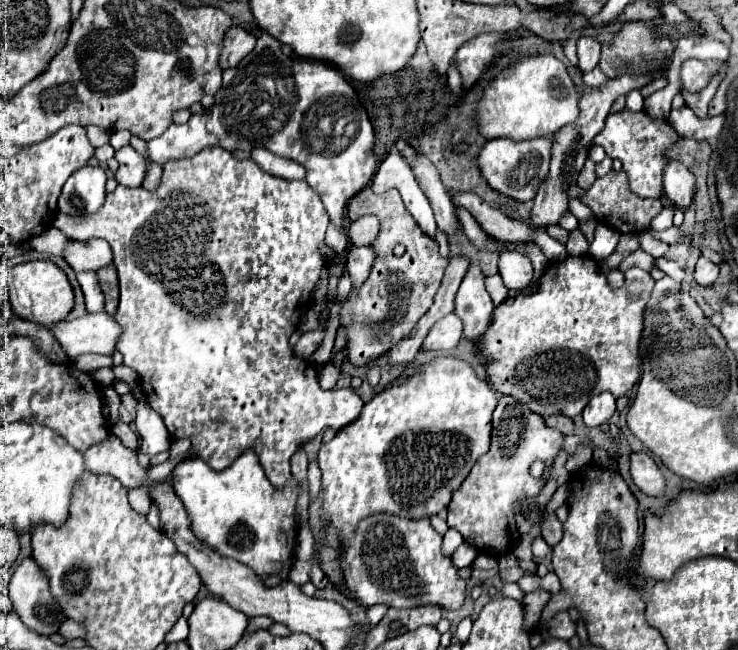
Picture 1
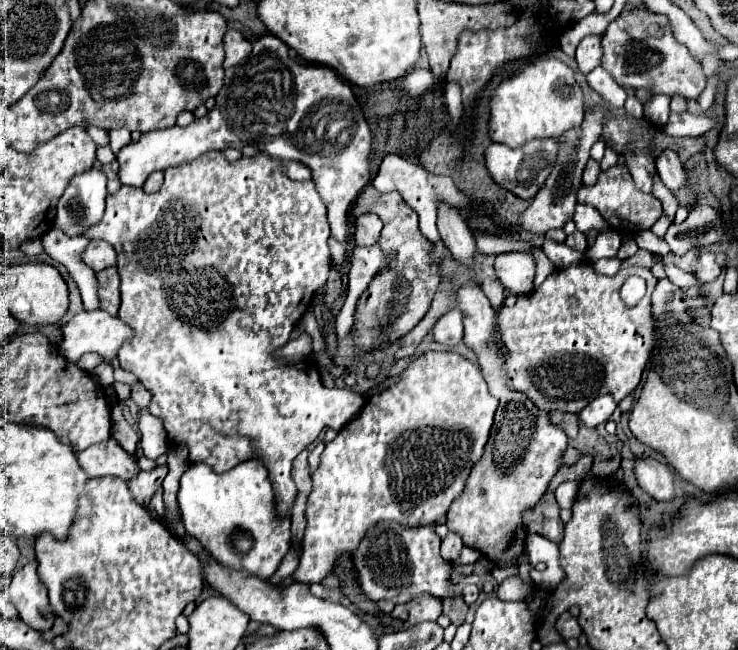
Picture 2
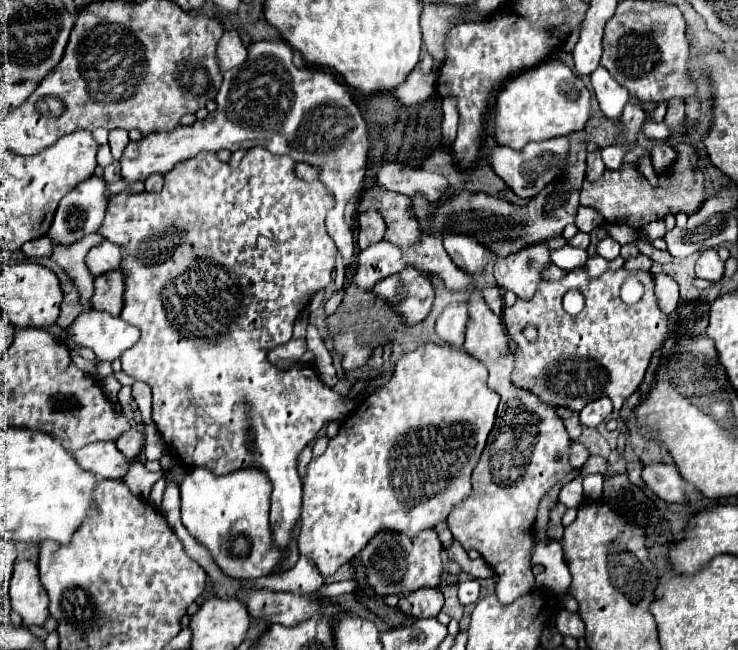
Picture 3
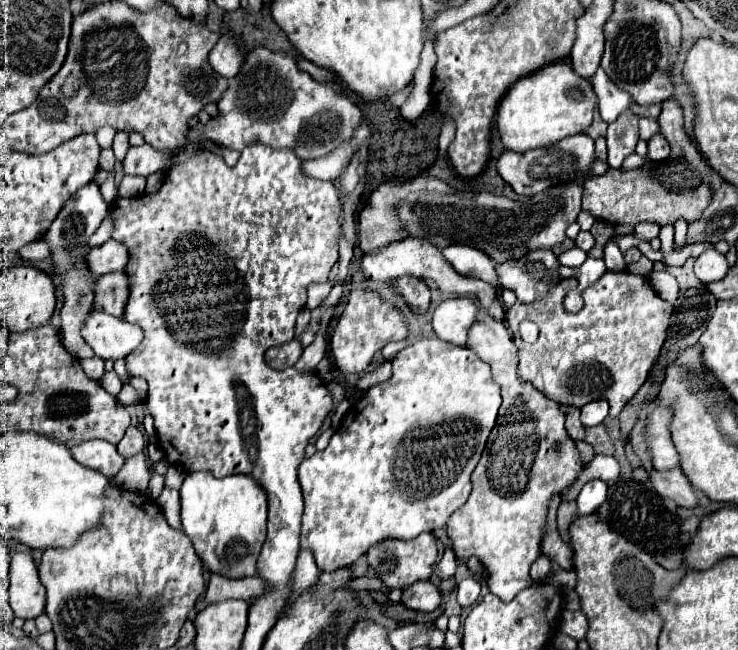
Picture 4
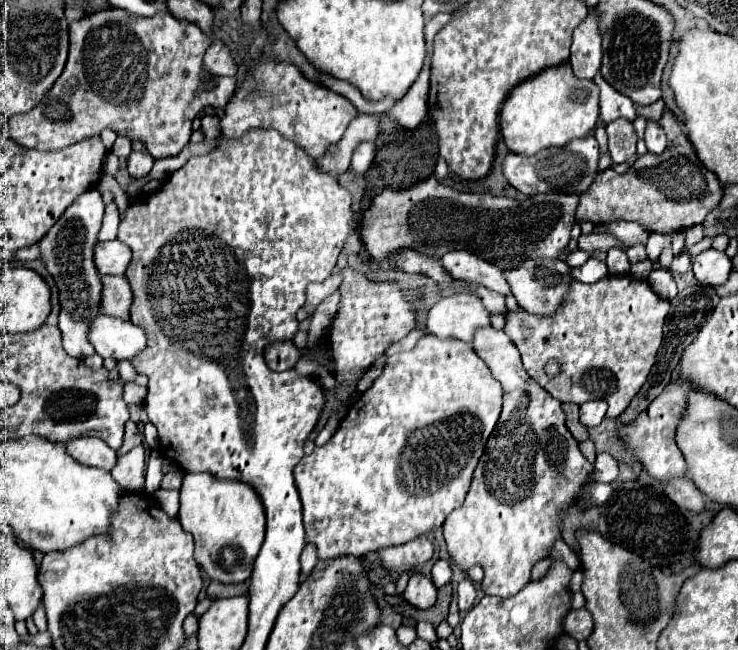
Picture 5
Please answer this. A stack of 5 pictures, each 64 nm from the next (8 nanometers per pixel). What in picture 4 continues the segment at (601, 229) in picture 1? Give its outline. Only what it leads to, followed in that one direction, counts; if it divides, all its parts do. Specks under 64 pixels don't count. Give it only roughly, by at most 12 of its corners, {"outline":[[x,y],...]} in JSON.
{"outline":[[614,242],[604,246],[604,262],[612,272],[626,270],[624,254]]}

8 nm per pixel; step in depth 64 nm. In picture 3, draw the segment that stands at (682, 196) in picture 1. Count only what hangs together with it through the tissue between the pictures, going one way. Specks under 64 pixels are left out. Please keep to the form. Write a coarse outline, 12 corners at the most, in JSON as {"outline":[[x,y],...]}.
{"outline":[[654,144],[654,170],[664,172],[676,160],[668,144]]}

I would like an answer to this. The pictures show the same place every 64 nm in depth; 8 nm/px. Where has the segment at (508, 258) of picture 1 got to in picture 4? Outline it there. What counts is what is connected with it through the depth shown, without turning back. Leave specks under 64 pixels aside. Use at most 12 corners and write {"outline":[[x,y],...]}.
{"outline":[[552,252],[496,266],[502,286],[526,304],[562,280]]}

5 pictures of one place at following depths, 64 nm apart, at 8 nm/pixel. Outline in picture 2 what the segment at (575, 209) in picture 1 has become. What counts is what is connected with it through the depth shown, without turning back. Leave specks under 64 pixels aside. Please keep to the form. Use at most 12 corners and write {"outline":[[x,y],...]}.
{"outline":[[578,204],[574,224],[580,232],[609,229],[594,206]]}

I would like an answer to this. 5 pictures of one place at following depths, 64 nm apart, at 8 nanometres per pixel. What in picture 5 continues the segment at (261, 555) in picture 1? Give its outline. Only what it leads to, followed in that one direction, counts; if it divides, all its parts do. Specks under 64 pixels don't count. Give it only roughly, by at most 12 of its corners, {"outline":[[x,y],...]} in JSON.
{"outline":[[184,474],[178,520],[194,558],[240,584],[264,542],[250,486]]}

